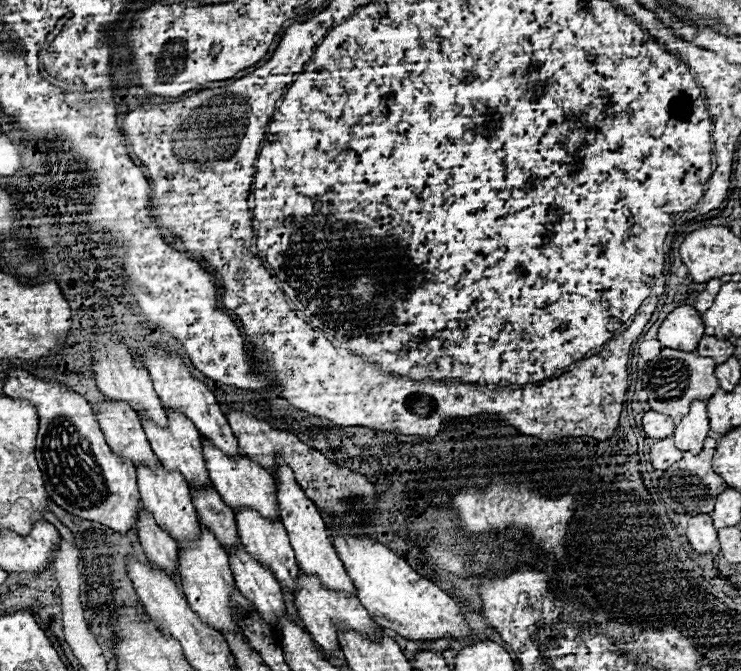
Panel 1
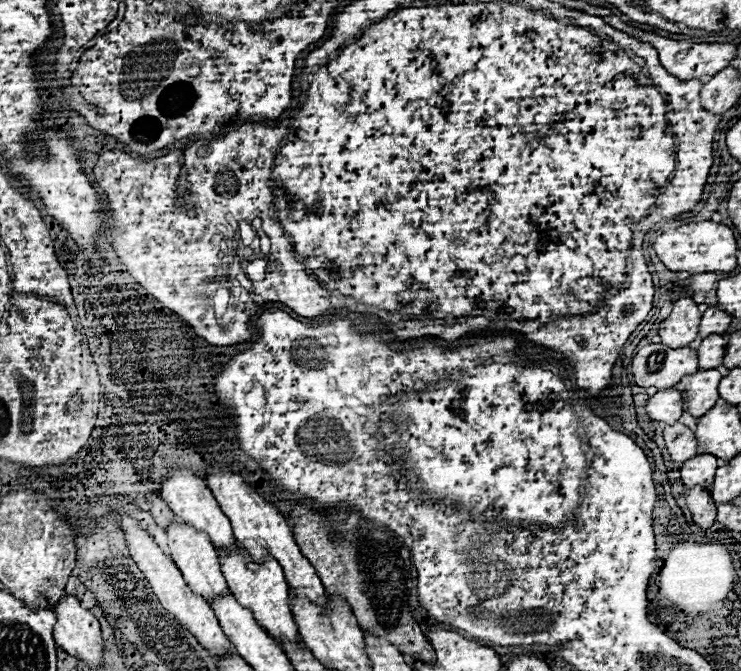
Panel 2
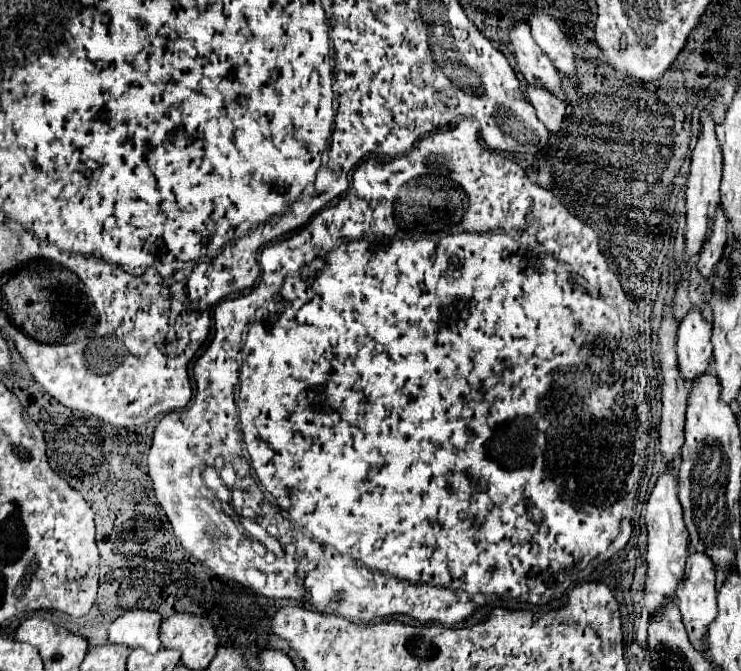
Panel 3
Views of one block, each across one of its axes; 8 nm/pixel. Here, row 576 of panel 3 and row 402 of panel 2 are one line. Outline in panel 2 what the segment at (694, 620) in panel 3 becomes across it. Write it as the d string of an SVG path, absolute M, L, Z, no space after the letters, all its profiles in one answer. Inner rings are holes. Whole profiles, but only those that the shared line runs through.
M698 370L696 374L684 376L676 388L684 400L684 412L692 414L694 418L702 418L718 400L718 382L720 372L714 370Z

